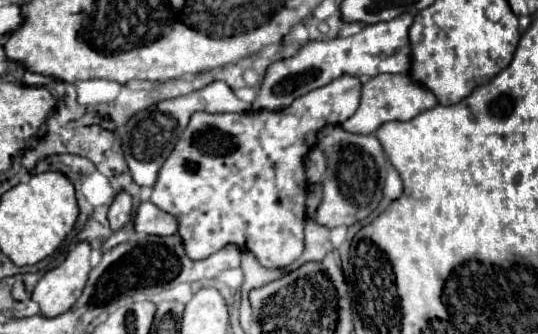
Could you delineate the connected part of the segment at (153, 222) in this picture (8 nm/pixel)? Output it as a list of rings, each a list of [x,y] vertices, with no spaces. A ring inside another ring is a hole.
[[[142,202],[136,214],[136,232],[156,234],[156,236],[172,236],[176,234],[176,218],[154,206],[152,202]]]

